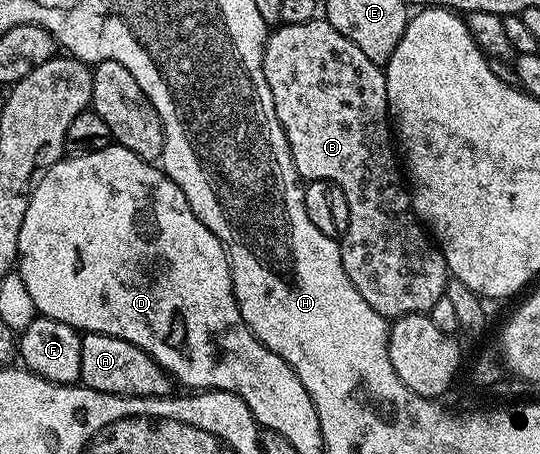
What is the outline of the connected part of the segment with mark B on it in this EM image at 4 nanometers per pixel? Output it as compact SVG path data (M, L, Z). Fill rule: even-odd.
M317 18L301 24L280 24L264 43L262 70L266 74L266 82L270 86L270 94L274 98L274 110L278 114L278 122L286 134L288 145L292 151L296 173L301 178L323 178L334 182L340 187L342 194L346 194L346 206L350 210L350 218L346 226L346 234L339 241L339 246L342 254L342 266L346 266L346 274L350 274L350 282L354 282L358 294L362 294L362 298L366 298L366 302L370 302L370 306L374 306L374 310L378 310L378 314L382 314L385 318L431 313L434 302L438 302L438 298L442 298L448 291L450 273L448 264L444 260L444 253L430 239L425 225L421 223L416 211L412 209L412 197L402 179L402 164L398 159L397 149L394 147L394 132L390 127L388 115L384 68L370 62L370 58L366 58L366 54L362 54L362 50L358 50L358 46L354 46L354 42L350 42L350 38L346 38L346 34L338 34L338 30L334 30L334 26L330 26L327 20Z

